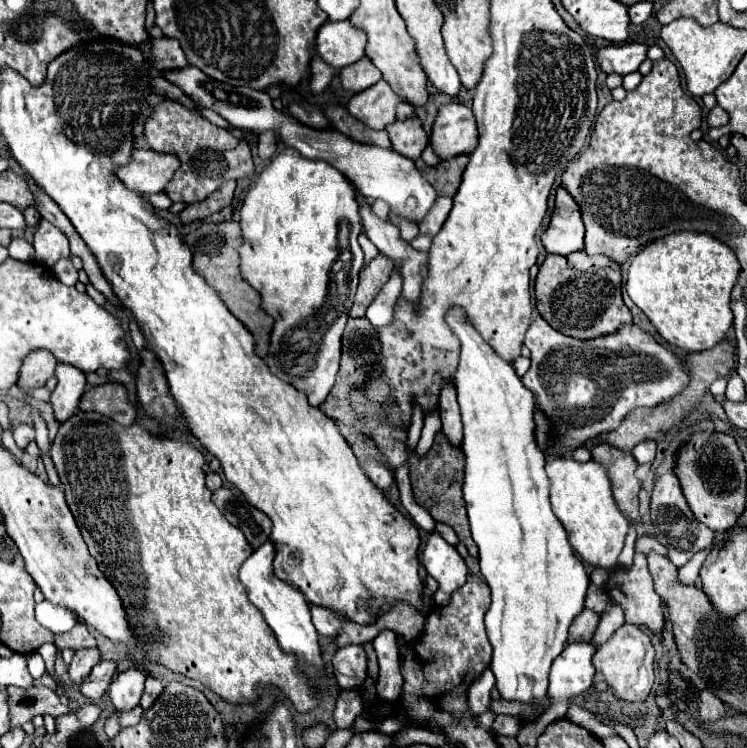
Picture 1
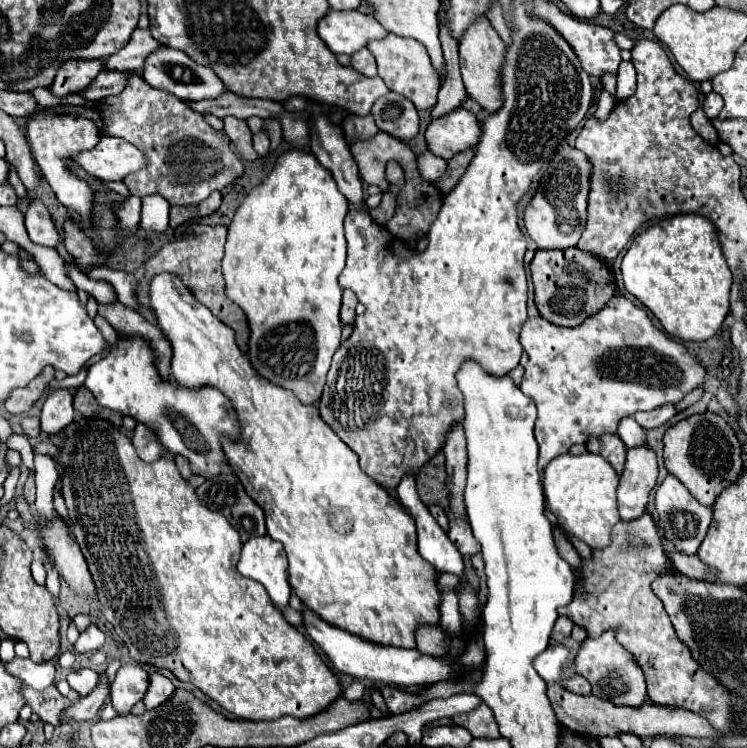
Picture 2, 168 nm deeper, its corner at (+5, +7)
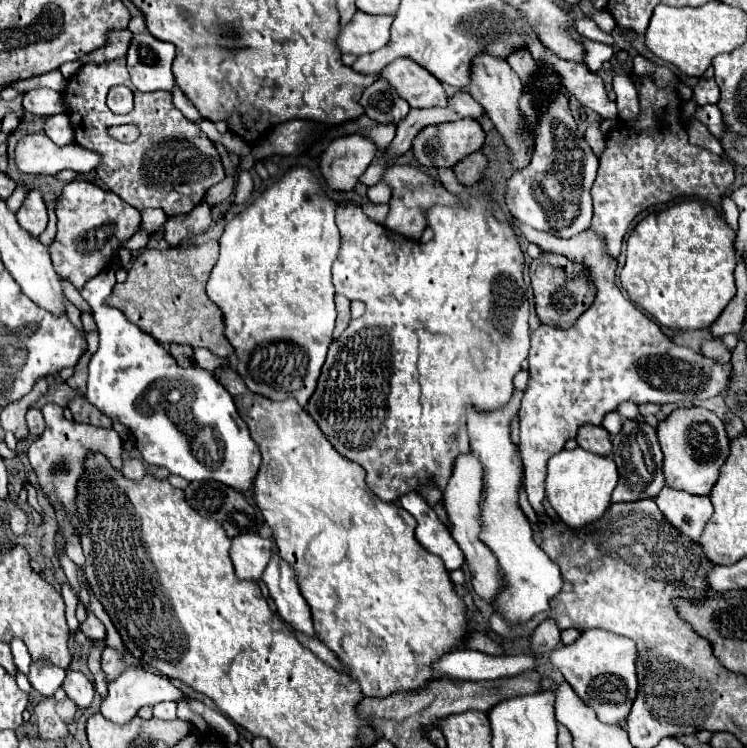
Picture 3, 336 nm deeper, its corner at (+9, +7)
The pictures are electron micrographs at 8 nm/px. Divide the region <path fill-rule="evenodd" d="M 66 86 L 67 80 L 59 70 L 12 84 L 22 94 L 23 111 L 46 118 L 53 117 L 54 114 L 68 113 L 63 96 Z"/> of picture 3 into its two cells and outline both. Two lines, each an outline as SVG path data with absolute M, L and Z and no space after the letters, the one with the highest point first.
M59 70L46 73L45 75L36 76L26 80L19 80L18 83L12 84L12 87L19 90L21 94L30 90L45 87L54 89L54 91L64 93L67 86L67 80L64 79Z
M40 87L21 96L23 111L31 115L53 117L54 114L68 113L63 93L54 89Z

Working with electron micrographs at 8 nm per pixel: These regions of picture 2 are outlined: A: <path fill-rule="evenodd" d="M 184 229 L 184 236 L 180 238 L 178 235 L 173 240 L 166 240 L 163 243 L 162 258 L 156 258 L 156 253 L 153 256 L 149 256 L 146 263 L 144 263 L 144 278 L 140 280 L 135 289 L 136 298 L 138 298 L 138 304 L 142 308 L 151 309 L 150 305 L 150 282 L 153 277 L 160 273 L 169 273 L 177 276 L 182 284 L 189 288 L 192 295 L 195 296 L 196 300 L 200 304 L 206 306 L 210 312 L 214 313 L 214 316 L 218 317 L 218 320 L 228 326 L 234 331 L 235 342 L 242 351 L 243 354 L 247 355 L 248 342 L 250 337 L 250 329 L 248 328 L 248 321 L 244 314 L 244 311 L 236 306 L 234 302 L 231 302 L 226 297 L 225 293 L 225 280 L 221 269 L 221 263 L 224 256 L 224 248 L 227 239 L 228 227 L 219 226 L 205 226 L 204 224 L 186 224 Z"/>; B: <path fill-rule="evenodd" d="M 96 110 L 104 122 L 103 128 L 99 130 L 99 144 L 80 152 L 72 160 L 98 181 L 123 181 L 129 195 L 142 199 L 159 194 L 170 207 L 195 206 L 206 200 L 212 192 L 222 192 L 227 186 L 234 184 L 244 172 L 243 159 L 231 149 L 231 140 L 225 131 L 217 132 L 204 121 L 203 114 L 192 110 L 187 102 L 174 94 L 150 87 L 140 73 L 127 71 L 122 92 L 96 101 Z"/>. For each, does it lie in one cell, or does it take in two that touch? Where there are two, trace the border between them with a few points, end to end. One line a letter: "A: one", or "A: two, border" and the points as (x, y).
A: one
B: two, border (100, 137), (106, 134), (121, 137), (142, 152), (145, 165), (128, 174), (123, 180)

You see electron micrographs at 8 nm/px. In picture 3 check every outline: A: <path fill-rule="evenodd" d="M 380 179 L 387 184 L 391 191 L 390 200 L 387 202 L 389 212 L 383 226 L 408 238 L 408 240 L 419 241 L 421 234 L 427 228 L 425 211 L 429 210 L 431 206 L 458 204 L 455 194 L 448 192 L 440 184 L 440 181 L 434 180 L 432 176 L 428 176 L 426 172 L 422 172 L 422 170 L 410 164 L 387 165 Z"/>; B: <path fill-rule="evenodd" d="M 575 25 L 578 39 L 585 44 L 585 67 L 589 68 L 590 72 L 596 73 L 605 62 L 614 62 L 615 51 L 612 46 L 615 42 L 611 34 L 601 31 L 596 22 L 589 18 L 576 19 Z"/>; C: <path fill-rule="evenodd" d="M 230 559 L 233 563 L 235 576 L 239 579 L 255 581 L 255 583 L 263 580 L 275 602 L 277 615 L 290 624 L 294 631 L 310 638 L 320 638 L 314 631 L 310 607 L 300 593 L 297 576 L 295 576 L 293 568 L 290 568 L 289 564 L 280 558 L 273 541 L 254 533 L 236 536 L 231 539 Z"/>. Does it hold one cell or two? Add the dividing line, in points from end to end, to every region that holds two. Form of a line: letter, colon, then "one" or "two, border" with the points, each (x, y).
A: one
B: two, border (578, 34), (595, 40), (611, 46)
C: two, border (276, 552), (265, 567), (263, 579)

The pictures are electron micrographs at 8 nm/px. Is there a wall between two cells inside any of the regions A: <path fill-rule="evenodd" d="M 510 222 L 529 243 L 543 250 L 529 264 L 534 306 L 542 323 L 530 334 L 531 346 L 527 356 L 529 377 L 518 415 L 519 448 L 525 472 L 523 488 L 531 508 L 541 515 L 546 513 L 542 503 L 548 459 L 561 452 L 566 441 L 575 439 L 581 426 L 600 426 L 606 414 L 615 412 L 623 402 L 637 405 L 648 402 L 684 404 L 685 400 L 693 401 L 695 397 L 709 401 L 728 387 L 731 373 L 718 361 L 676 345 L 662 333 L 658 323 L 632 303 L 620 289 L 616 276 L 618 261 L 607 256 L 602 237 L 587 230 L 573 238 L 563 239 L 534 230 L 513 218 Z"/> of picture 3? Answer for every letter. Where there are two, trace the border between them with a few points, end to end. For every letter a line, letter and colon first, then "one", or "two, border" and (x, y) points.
A: two, border (543, 251), (561, 253), (583, 263), (596, 293), (591, 304), (570, 327), (541, 324)

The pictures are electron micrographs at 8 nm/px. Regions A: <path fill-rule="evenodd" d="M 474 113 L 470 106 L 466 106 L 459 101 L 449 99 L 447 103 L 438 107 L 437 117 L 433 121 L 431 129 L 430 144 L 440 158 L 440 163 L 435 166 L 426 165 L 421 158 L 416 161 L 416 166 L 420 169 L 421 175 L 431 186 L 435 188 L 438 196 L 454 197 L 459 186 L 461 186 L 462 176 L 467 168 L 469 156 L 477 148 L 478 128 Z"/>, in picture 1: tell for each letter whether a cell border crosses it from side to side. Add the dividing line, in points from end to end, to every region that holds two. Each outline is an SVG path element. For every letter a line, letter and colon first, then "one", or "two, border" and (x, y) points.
A: two, border (468, 156), (466, 154), (459, 154), (440, 160)

